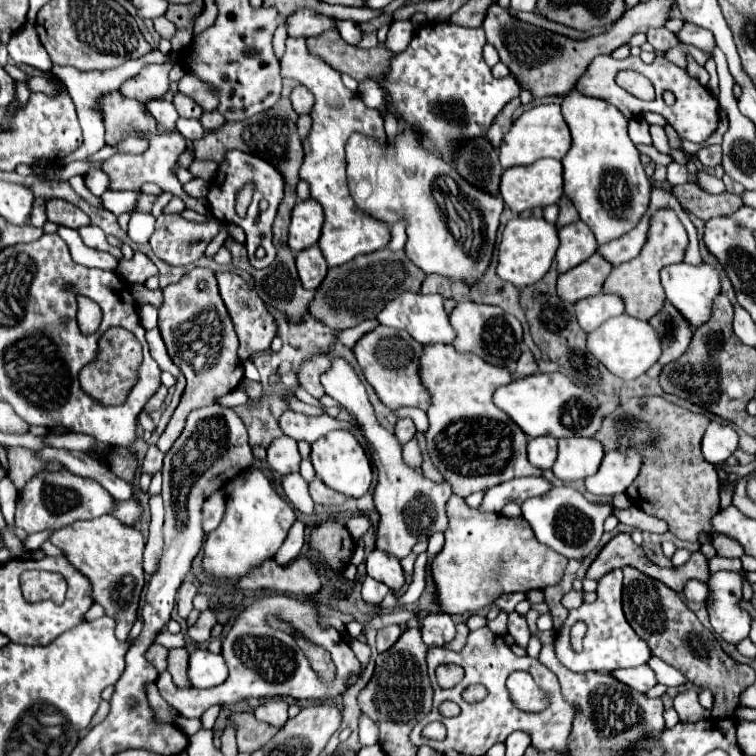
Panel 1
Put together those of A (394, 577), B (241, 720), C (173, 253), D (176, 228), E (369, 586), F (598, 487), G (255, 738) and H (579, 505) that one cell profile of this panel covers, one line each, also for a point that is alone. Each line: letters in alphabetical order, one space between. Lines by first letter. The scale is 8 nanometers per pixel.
A
B G
C D
E
F
H

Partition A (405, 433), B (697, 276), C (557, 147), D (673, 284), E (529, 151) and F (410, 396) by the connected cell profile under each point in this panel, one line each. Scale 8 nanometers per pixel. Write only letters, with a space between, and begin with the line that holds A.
A
B D
C E
F

